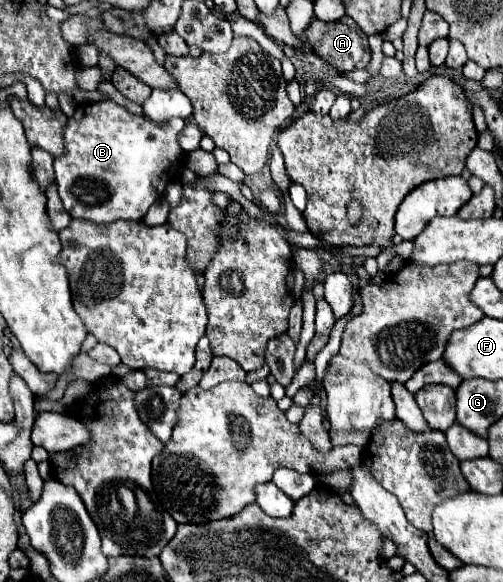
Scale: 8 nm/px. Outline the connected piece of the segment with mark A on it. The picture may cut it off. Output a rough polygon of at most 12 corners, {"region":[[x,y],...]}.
{"region":[[350,16],[314,20],[306,42],[338,72],[370,62],[368,36]]}

